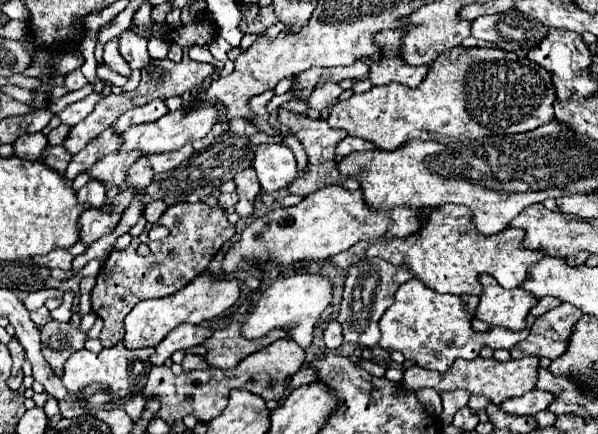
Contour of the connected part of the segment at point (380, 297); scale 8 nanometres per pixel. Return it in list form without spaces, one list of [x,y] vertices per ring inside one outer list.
[[[362,259],[354,267],[350,267],[344,287],[344,297],[340,303],[338,323],[342,325],[344,341],[346,343],[358,343],[362,347],[374,347],[380,341],[381,332],[378,329],[378,321],[382,313],[394,303],[396,289],[406,283],[410,277],[408,267],[398,267],[392,263],[386,263],[382,259]]]

